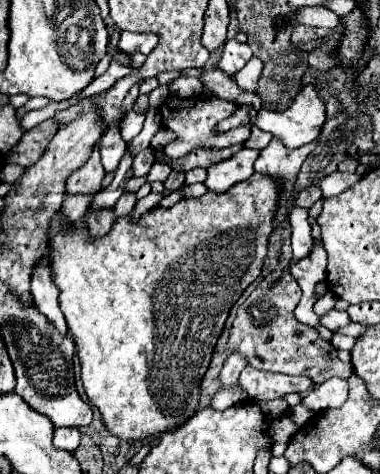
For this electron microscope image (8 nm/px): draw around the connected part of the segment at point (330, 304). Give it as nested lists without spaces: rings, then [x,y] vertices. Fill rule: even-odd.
[[[329,291],[329,295],[323,295],[323,297],[319,297],[319,299],[315,301],[313,311],[315,311],[315,313],[317,313],[317,317],[321,319],[323,315],[327,315],[327,313],[335,307],[335,303],[337,303],[337,297]]]

